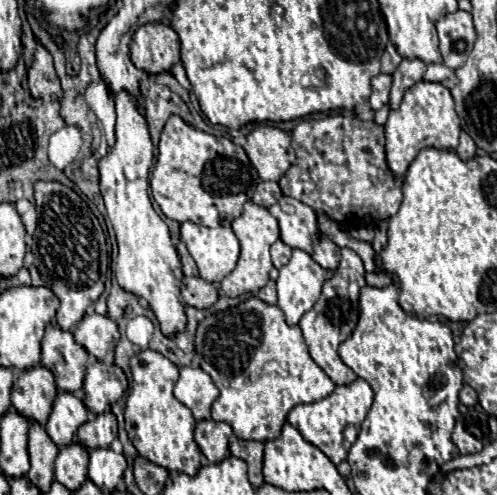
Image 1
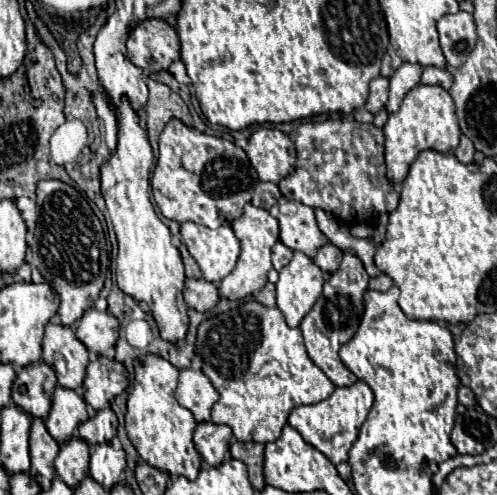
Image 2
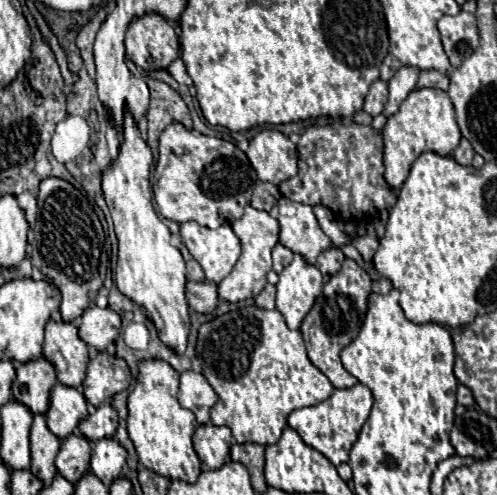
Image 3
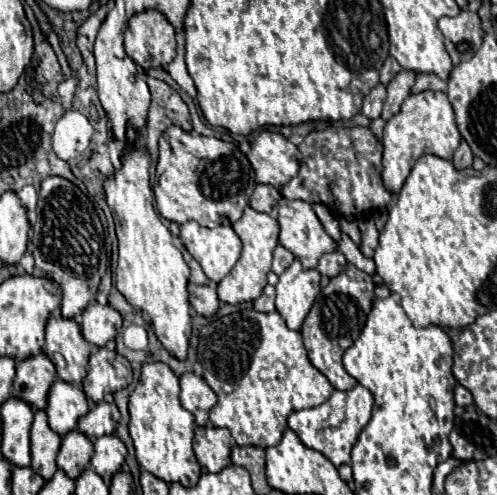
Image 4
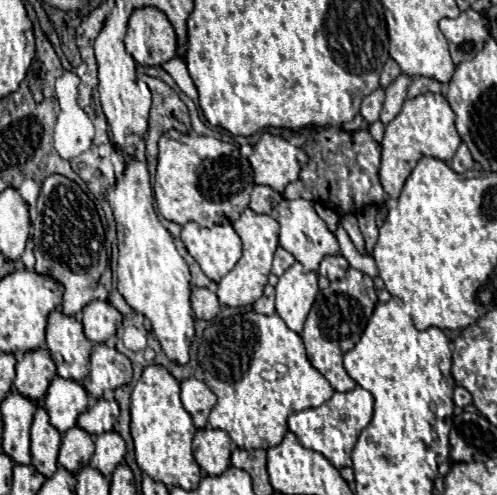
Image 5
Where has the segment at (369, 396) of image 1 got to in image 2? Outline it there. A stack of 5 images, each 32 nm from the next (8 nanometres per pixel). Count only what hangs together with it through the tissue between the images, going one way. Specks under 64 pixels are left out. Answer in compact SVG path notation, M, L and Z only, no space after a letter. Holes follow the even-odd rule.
M358 380L352 386L336 388L332 392L332 396L328 396L322 402L308 404L308 406L296 406L288 416L288 424L292 428L296 428L308 444L318 448L332 464L340 464L340 462L348 460L348 450L352 448L352 444L358 438L360 426L366 420L366 416L372 408L372 402L374 402L374 394L372 394L370 386L364 384L362 380Z

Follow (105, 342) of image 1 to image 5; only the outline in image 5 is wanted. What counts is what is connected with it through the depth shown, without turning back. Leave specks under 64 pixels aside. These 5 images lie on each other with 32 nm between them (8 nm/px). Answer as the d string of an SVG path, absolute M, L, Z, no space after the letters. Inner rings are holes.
M92 300L82 310L84 334L94 344L102 344L108 338L112 338L120 324L122 324L122 314L110 302Z

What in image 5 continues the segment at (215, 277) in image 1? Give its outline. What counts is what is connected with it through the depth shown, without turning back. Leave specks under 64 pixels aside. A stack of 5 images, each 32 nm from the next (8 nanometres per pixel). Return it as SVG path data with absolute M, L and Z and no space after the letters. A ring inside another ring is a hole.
M188 222L182 226L180 238L190 256L200 264L202 272L214 282L220 282L242 254L240 236L230 224L202 228L196 222Z

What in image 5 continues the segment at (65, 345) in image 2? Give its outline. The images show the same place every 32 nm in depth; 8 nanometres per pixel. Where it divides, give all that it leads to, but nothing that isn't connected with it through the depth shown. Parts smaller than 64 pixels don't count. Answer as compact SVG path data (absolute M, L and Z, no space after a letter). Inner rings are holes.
M60 310L50 314L46 350L54 360L58 376L64 376L66 380L84 380L88 374L92 342L84 336L82 324L74 316L64 316Z

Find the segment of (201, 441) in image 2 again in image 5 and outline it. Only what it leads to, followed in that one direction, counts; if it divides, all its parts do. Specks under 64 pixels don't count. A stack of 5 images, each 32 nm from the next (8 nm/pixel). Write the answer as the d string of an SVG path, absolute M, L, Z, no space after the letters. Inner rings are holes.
M210 426L196 430L194 458L206 474L218 476L230 466L230 452L232 452L230 448L232 448L232 440L228 432Z

